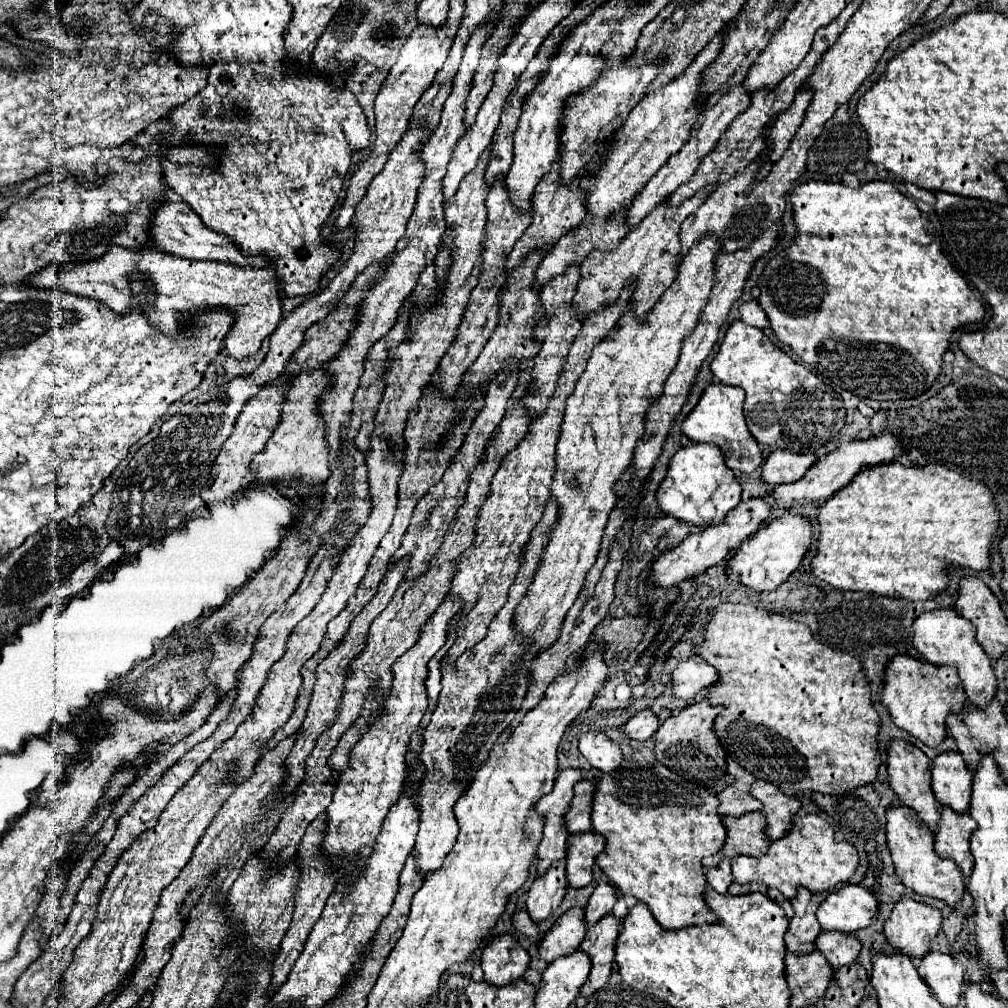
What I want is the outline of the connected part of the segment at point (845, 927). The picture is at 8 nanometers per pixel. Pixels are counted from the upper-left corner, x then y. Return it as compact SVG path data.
M844 885L832 891L818 909L818 921L824 931L856 933L872 925L878 911L874 893L864 885Z

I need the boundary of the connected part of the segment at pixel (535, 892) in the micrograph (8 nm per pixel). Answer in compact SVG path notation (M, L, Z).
M558 861L548 867L548 871L542 877L536 877L534 883L528 889L526 899L526 911L528 915L540 923L548 919L564 899L568 889L566 881L566 863Z

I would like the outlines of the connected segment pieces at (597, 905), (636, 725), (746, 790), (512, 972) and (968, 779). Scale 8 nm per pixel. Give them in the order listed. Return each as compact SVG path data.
M598 883L586 905L586 925L594 925L604 915L612 913L614 903L616 903L614 887L608 883Z
M644 709L644 711L636 713L636 715L624 725L624 733L626 733L630 739L646 741L646 739L650 739L650 737L656 733L658 727L660 727L658 717L656 717L650 709Z
M732 763L730 765L730 773L736 777L736 781L732 785L728 785L720 795L720 807L718 813L722 817L726 815L746 815L752 811L762 811L762 803L756 801L750 795L750 785L756 781L756 777L748 771L744 771L740 765Z
M498 933L482 951L484 981L502 987L524 975L528 969L528 951L512 933Z
M946 751L934 759L932 789L940 805L960 815L970 809L972 773L966 769L958 751Z

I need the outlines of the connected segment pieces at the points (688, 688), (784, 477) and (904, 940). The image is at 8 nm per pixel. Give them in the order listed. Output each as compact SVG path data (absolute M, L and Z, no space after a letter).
M696 657L696 659L688 659L688 663L680 663L680 667L676 667L676 671L672 675L672 691L682 699L694 699L696 695L706 695L706 689L716 685L716 681L718 681L718 671L704 659Z
M772 451L762 467L762 481L768 485L794 483L804 477L804 473L814 465L814 455L796 455L788 451Z
M900 897L884 923L884 935L894 951L912 959L922 959L938 935L942 915L936 907Z

